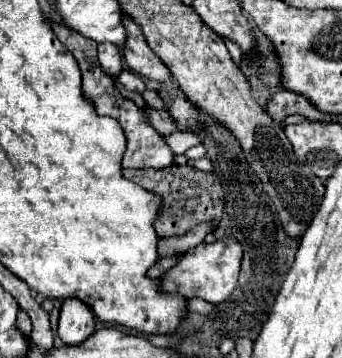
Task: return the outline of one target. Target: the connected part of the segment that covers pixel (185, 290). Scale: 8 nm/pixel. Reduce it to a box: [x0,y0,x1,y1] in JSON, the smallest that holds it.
[160,238,242,304]

